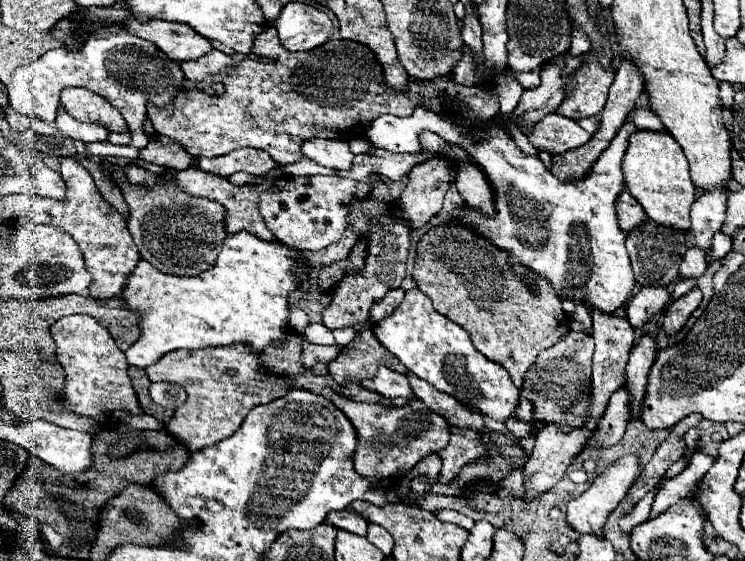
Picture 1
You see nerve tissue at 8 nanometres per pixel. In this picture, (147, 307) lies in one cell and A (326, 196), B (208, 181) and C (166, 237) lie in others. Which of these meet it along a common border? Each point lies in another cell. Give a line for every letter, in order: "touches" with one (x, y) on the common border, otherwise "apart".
A: touches (289, 246)
B: touches (251, 234)
C: touches (185, 275)

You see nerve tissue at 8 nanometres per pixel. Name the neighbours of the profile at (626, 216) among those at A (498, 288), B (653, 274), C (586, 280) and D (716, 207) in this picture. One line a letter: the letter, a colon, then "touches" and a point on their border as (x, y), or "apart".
A: apart
B: touches (636, 226)
C: touches (616, 214)
D: apart

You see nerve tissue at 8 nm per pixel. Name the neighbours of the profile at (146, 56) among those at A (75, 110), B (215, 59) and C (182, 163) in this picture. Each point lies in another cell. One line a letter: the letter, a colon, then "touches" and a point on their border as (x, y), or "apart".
A: touches (99, 96)
B: touches (181, 70)
C: touches (143, 148)

